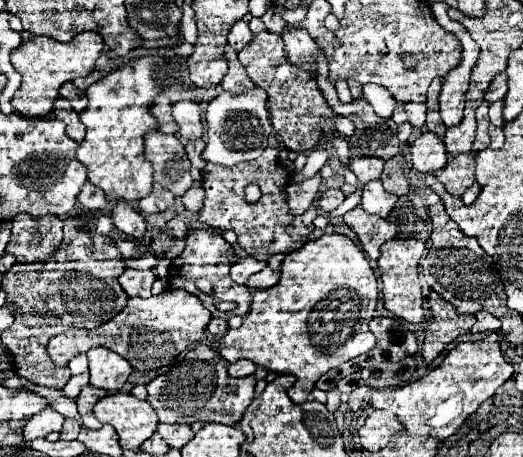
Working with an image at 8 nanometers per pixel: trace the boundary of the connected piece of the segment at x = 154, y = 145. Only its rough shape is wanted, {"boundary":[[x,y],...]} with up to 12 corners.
{"boundary":[[145,134],[153,180],[175,196],[191,186],[189,160],[175,134]]}

